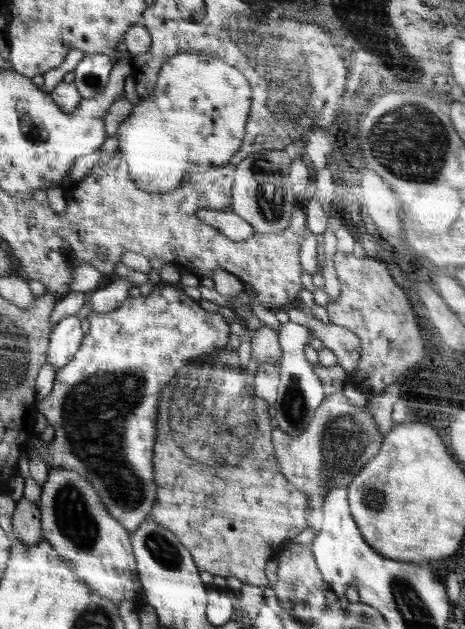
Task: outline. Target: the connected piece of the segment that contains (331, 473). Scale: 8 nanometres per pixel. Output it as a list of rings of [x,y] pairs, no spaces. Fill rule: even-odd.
[[[342,391],[327,395],[323,402],[315,411],[313,420],[307,425],[305,432],[299,436],[290,436],[283,432],[279,427],[272,430],[272,443],[276,454],[280,471],[285,478],[298,488],[299,492],[309,500],[311,498],[314,509],[321,508],[322,497],[329,492],[329,489],[346,487],[353,477],[371,460],[381,448],[384,434],[379,432],[375,420],[371,413],[351,405]]]

